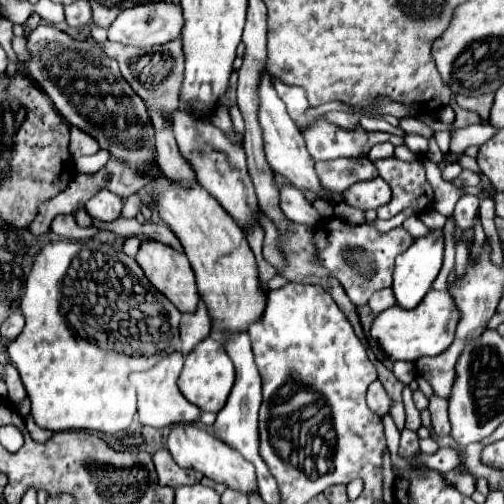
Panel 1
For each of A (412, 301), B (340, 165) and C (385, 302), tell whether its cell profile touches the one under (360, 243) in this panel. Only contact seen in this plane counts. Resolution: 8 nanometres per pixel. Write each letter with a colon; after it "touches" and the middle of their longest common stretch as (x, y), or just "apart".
A: touches (395, 258)
B: apart
C: touches (376, 291)

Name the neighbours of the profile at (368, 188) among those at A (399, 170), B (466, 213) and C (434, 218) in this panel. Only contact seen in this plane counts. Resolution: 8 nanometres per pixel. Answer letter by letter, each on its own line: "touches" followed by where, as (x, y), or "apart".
A: touches (390, 190)
B: apart
C: apart

